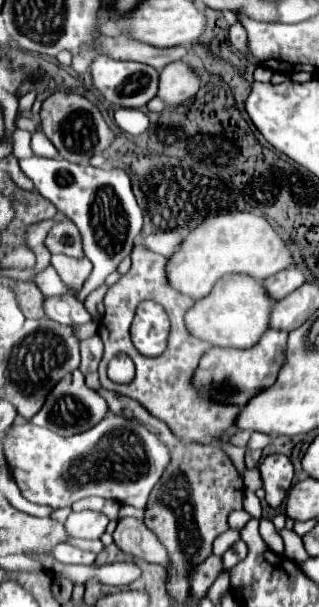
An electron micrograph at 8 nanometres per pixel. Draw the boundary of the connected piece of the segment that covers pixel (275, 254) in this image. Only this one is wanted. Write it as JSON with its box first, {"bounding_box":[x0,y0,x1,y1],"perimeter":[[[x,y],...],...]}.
{"bounding_box":[167,213,293,299],"perimeter":[[[227,213],[211,217],[193,229],[179,245],[179,249],[167,259],[167,281],[179,293],[201,299],[205,297],[215,281],[223,275],[241,273],[263,281],[273,273],[293,265],[287,243],[269,225],[265,217],[253,213]]]}

